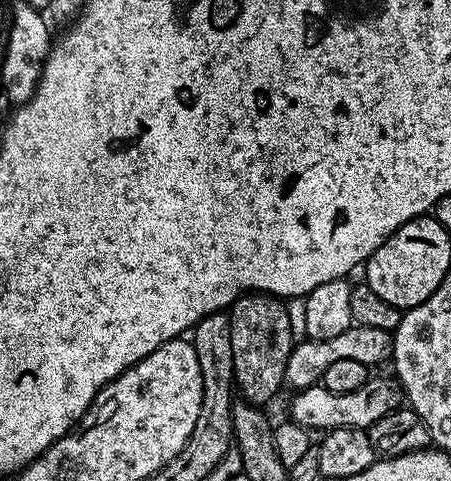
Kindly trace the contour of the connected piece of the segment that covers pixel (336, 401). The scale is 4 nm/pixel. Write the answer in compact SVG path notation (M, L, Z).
M371 375L370 380L360 390L351 390L349 394L332 394L322 383L316 383L311 388L304 388L293 393L294 401L290 404L289 419L301 426L317 430L322 428L323 433L333 428L360 428L369 430L384 414L394 412L397 408L403 407L404 393L402 385L398 383L393 375L378 376Z

